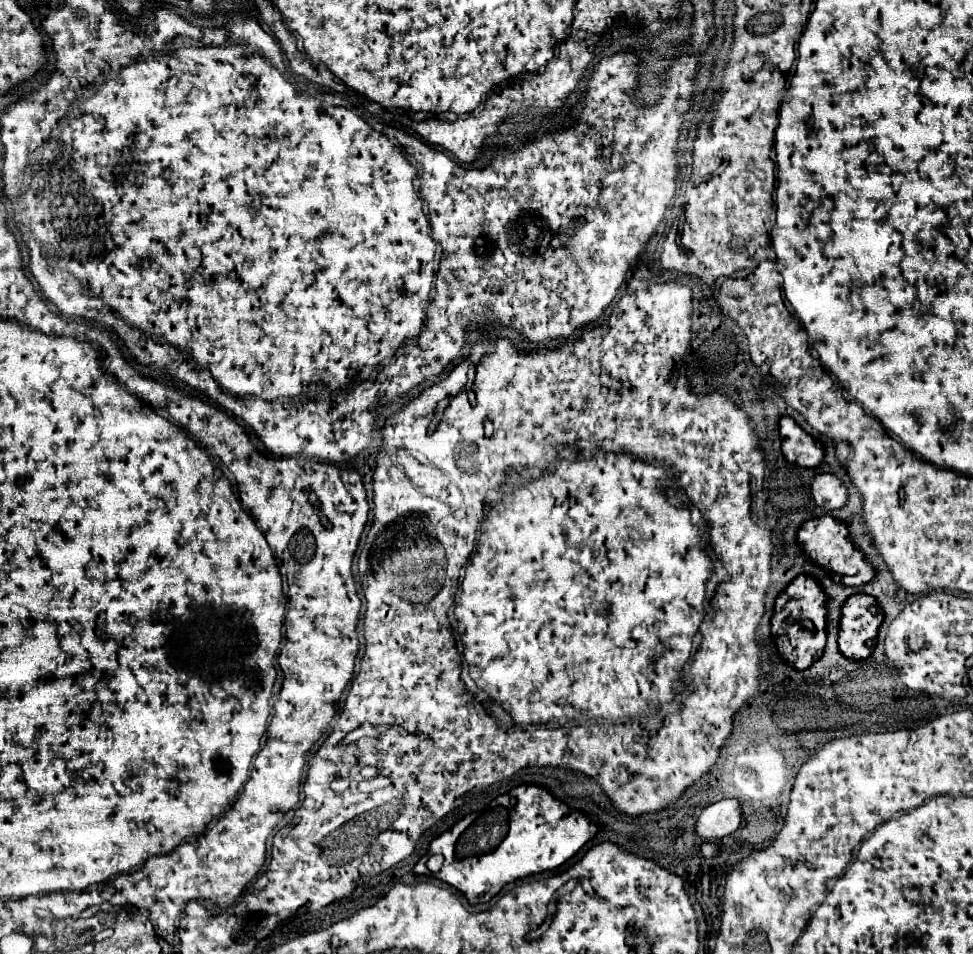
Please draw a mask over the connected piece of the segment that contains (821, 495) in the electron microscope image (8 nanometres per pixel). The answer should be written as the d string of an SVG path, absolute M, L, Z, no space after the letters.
M818 473L810 483L810 493L816 505L826 511L840 509L846 503L846 489L838 477L832 473Z

